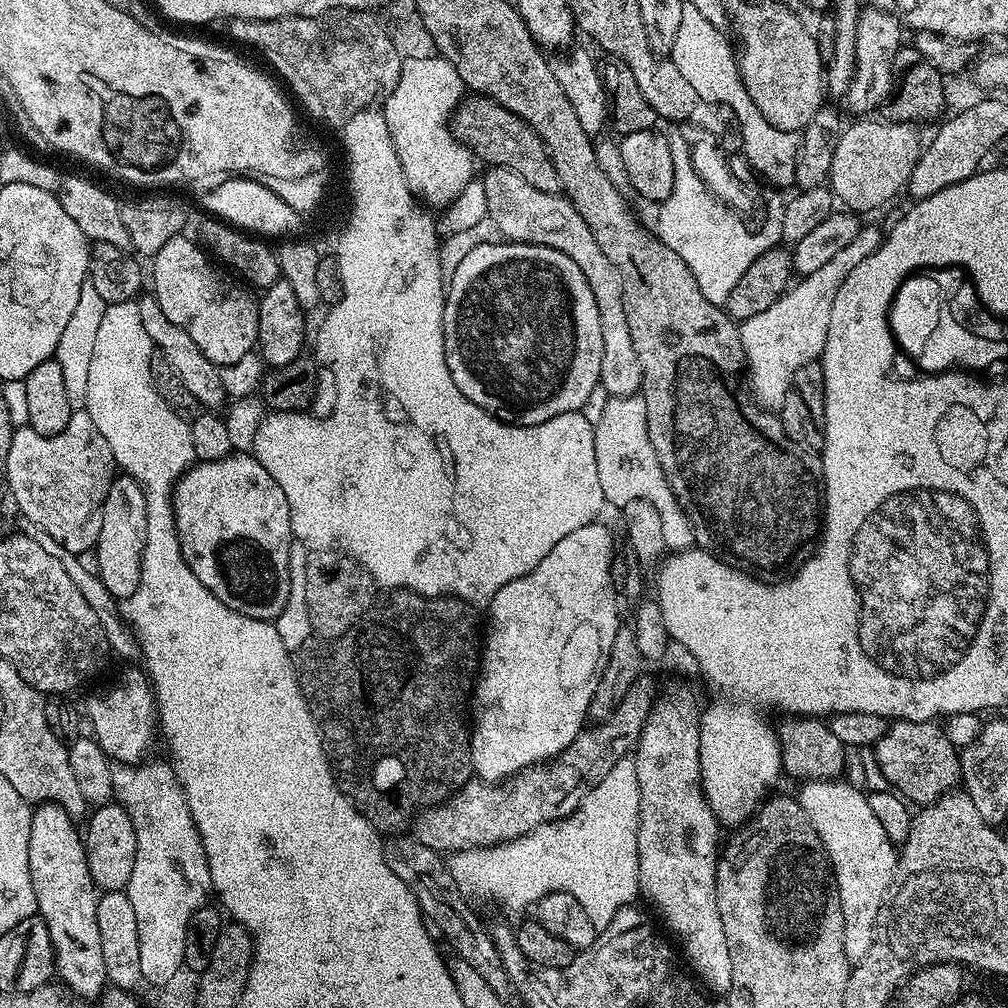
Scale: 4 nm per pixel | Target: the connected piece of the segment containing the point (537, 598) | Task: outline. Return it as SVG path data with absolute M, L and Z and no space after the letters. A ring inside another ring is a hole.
M593 522L566 534L530 574L514 578L494 604L494 620L486 670L478 696L476 764L480 772L498 782L541 765L564 752L583 731L590 702L609 661L618 621L618 593L610 580L614 538Z

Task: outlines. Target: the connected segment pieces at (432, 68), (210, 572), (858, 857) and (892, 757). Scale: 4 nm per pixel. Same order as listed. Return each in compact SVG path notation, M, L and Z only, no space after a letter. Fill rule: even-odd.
M437 54L428 58L404 60L400 66L398 86L394 86L394 90L382 101L386 126L390 130L390 138L394 142L398 162L402 162L402 174L417 201L423 202L432 210L447 208L474 179L472 151L462 142L456 140L450 123L452 113L455 112L460 101L465 99L465 96L466 89L458 70L454 70L454 66L449 60L445 60L443 56Z
M233 454L221 460L199 461L193 464L176 483L176 488L172 492L172 509L176 519L180 553L186 566L194 570L194 578L198 578L198 582L202 582L202 586L206 586L206 590L213 592L219 600L226 602L230 610L238 610L238 614L246 614L258 622L275 622L285 609L287 599L290 598L290 544L293 534L290 526L290 502L286 502L286 494L282 494L282 486L274 482L269 465L265 461L263 464L262 461L255 460L252 454Z
M840 778L809 780L799 787L798 799L802 810L810 826L814 826L836 875L844 919L844 949L849 965L855 966L877 943L876 919L879 916L881 919L886 897L896 879L898 848L886 830L882 830L882 822L878 822L874 810L870 810L870 802L863 791L852 788Z
M892 720L886 734L882 734L882 738L874 746L874 751L885 781L903 796L905 801L913 805L933 804L938 797L945 796L961 783L960 752L951 744L943 727L931 720Z

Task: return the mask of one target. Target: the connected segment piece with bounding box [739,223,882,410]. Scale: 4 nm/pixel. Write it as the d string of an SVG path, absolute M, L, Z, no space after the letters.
M865 223L860 233L849 242L843 250L838 250L830 262L825 262L814 274L803 277L800 284L793 283L784 295L774 302L762 314L754 314L754 318L743 321L739 325L746 376L750 381L750 391L756 397L756 403L765 410L779 410L786 402L786 390L790 390L790 382L794 374L798 374L798 366L806 366L806 362L820 360L824 355L826 334L830 330L830 306L834 306L834 294L838 294L838 286L862 262L862 258L870 258L874 250L878 250L882 232L872 224Z

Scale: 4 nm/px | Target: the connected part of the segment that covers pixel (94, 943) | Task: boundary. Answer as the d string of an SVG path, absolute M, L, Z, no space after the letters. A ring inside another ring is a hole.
M42 804L33 811L30 874L37 913L50 930L50 942L56 951L59 983L81 1000L97 999L105 991L108 979L106 962L102 962L102 937L98 935L98 889L86 862L81 829L62 806Z

